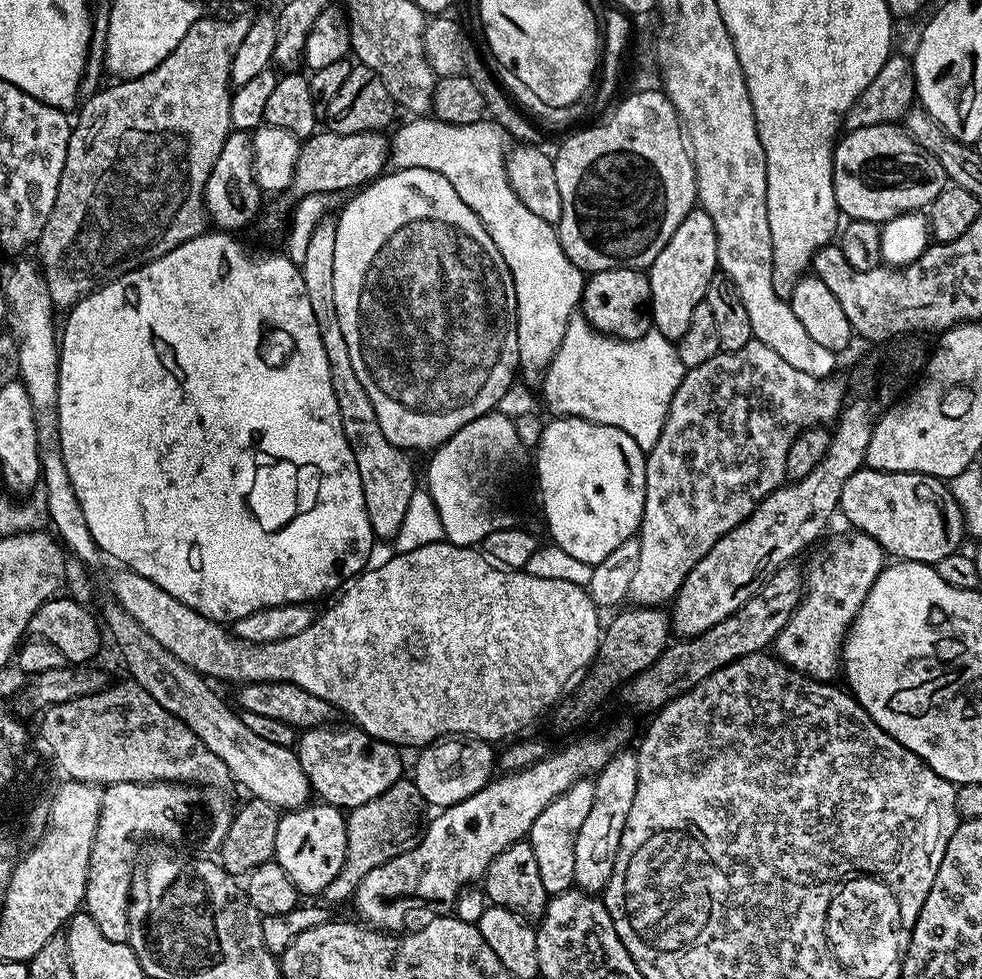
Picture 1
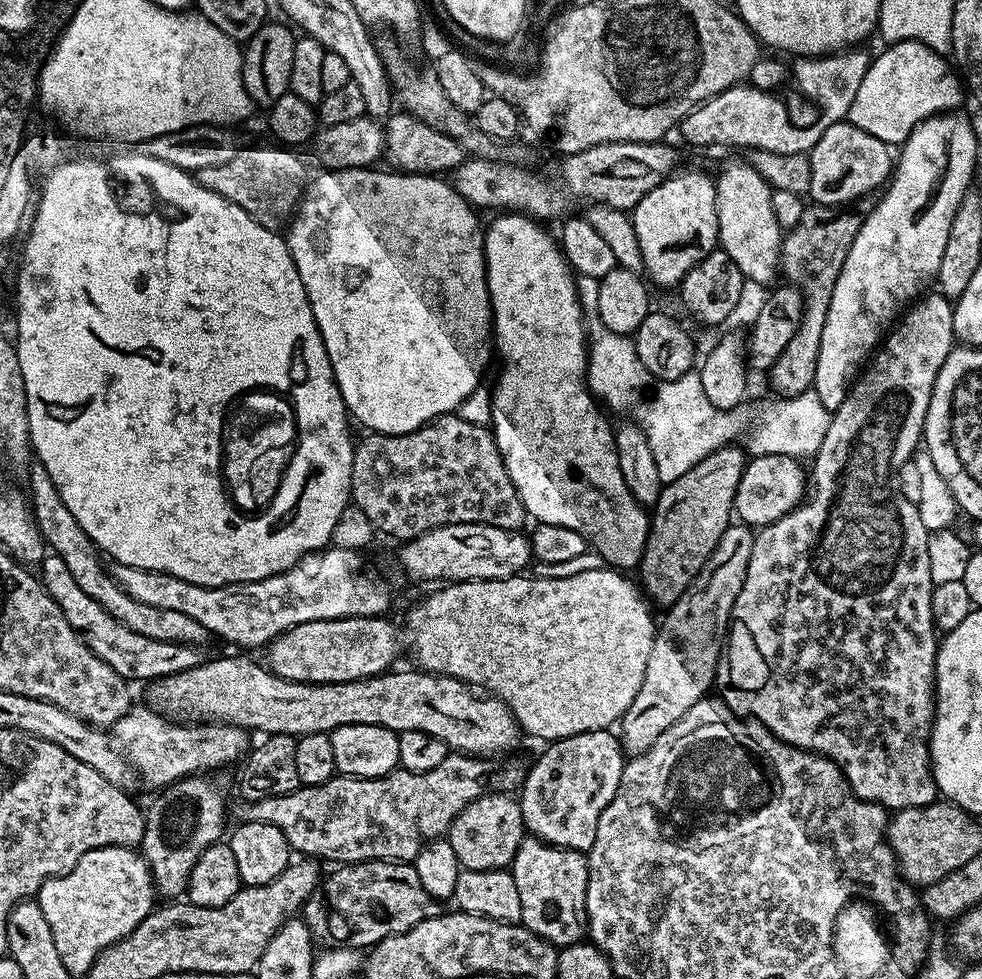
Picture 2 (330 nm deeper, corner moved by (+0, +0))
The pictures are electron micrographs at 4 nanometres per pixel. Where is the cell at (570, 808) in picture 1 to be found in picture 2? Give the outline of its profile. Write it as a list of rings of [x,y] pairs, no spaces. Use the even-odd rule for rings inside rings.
[[[602,728],[551,741],[545,748],[548,749],[530,764],[524,778],[524,787],[518,792],[524,827],[546,844],[586,854],[594,846],[594,834],[598,834],[598,818],[602,818],[602,810],[610,806],[620,785],[626,753],[617,733]]]

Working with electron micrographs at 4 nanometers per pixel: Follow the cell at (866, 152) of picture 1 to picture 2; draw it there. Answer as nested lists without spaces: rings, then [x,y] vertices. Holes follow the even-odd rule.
[[[847,122],[832,124],[821,131],[818,142],[812,147],[811,152],[807,153],[810,162],[810,186],[807,195],[812,196],[811,199],[818,204],[851,205],[856,202],[852,200],[874,191],[876,187],[879,189],[891,177],[894,171],[894,156],[893,153],[891,156],[888,151],[890,151],[888,144],[880,141],[873,134],[860,130],[856,125]]]

